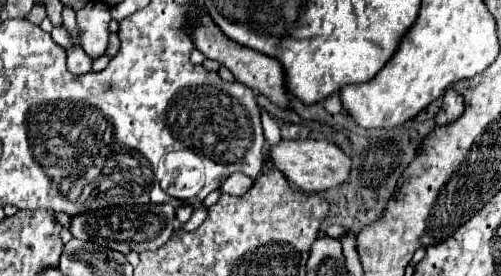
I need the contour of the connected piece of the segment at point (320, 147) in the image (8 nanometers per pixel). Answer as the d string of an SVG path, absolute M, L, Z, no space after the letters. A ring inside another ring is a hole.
M281 140L269 150L269 162L277 168L287 180L297 184L305 192L321 192L333 186L339 186L349 176L349 156L345 156L329 140Z

